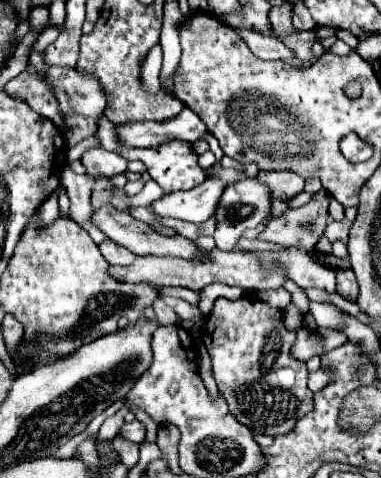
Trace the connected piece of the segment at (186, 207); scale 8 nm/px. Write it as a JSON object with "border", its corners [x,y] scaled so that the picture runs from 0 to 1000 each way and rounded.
{"border":[[[669,341],[643,345],[643,358],[627,362],[617,354],[570,354],[554,374],[538,374],[533,387],[517,387],[496,400],[459,400],[444,408],[428,408],[417,421],[396,425],[396,441],[433,458],[475,458],[501,467],[533,467],[554,454],[564,441],[564,429],[575,421],[575,404],[601,379],[627,374],[664,374],[680,362]]]}

